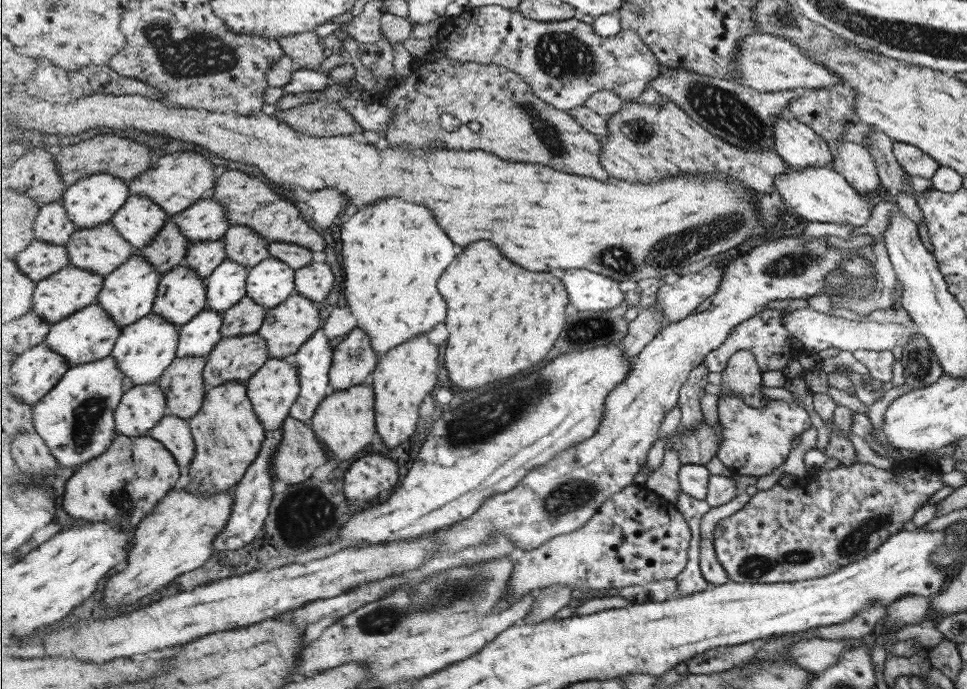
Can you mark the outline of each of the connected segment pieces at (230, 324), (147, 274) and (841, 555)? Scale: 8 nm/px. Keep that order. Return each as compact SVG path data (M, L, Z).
M249 295L223 313L224 337L236 337L257 333L263 326L268 308L254 301Z
M135 249L133 256L104 280L98 302L115 319L122 330L154 312L154 304L162 282L162 272Z
M854 463L851 466L838 465L832 467L831 470L819 469L817 473L812 475L812 479L798 481L794 487L785 489L779 484L773 485L767 490L758 490L749 501L749 504L745 505L734 516L721 520L717 525L715 531L715 546L718 559L721 561L723 568L728 572L730 578L735 582L749 582L749 583L773 583L773 582L795 582L802 580L809 580L811 578L821 578L835 572L842 566L851 564L851 562L857 562L862 558L865 558L867 554L872 553L881 543L884 543L887 538L892 534L895 534L900 530L901 525L904 522L911 520L911 516L916 513L923 503L927 502L927 499L940 488L943 488L943 482L941 481L941 474L932 470L932 474L915 474L915 468L901 468L895 474L886 469L871 466L867 463Z

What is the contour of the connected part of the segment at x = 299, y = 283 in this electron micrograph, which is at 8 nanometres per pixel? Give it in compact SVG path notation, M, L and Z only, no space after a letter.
M312 262L296 271L296 290L312 301L323 302L331 294L335 274L327 262Z

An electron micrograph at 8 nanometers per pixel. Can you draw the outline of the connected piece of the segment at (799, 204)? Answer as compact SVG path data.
M812 166L805 169L789 167L786 173L776 181L778 193L787 206L787 210L799 218L817 222L834 222L851 225L853 228L865 224L872 204L868 204L861 193L851 189L843 177L831 168Z

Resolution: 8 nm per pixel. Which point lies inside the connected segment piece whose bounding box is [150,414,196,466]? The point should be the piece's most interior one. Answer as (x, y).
(175, 434)

